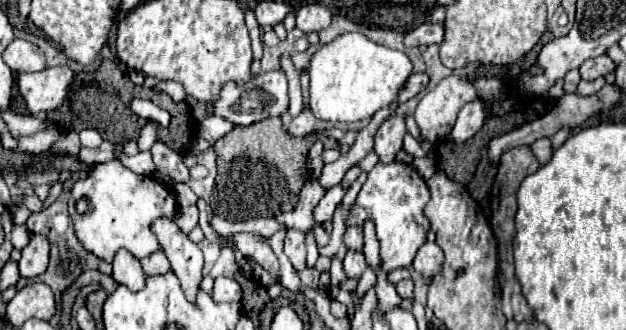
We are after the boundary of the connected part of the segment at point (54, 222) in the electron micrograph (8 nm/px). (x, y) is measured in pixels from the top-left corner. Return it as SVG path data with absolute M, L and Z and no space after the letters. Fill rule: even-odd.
M77 171L77 173L73 173L71 179L67 179L67 181L63 183L63 193L57 197L57 201L55 201L49 209L45 209L45 211L31 213L31 217L27 219L27 229L29 229L31 233L41 233L41 235L49 237L49 243L51 243L51 261L49 261L47 271L45 271L43 275L39 275L37 281L47 283L55 295L61 295L61 287L69 287L69 285L77 279L77 275L79 275L81 271L85 271L85 269L99 269L99 271L103 271L103 273L111 273L111 269L109 269L109 265L107 265L105 261L97 259L97 257L95 257L93 253L89 253L89 251L87 251L87 255L85 255L83 245L81 245L79 239L75 237L75 229L73 229L73 223L71 223L71 217L69 217L69 211L67 211L67 199L69 199L69 195L71 195L71 185L73 185L79 177L85 177L85 175L87 175L87 171Z

